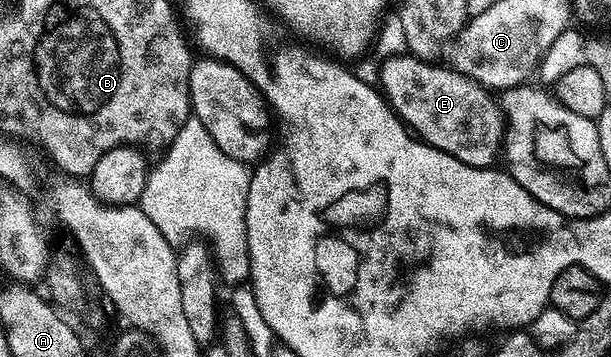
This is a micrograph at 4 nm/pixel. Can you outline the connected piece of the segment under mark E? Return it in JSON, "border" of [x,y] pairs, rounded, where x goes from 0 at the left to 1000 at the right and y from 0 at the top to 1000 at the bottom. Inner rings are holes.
{"border":[[[668,146],[656,148],[648,162],[628,165],[622,182],[622,249],[650,328],[681,384],[702,409],[745,437],[745,448],[758,448],[758,459],[800,471],[812,457],[807,451],[817,443],[823,420],[830,339],[818,283],[799,249],[743,190],[722,185],[728,179],[694,174],[691,162],[679,162]]]}

